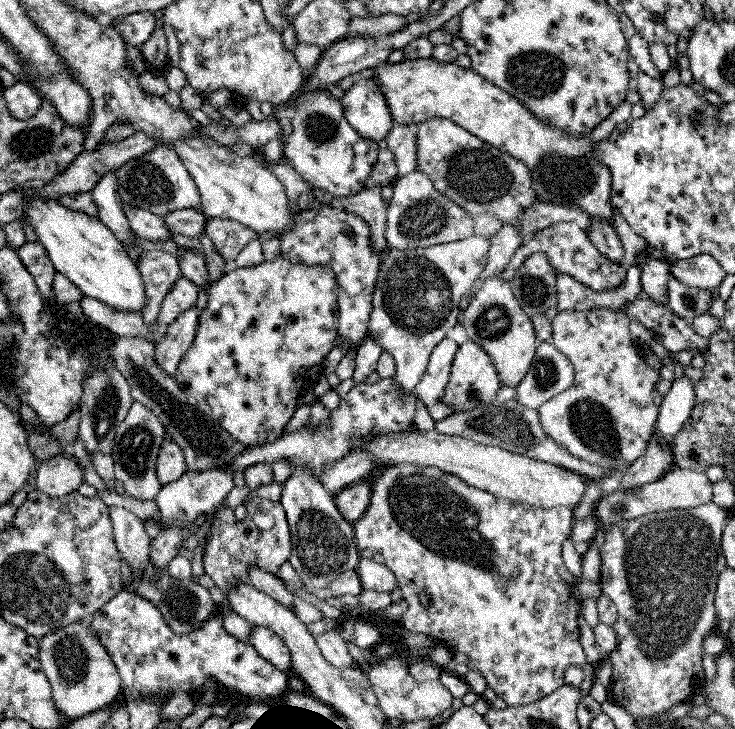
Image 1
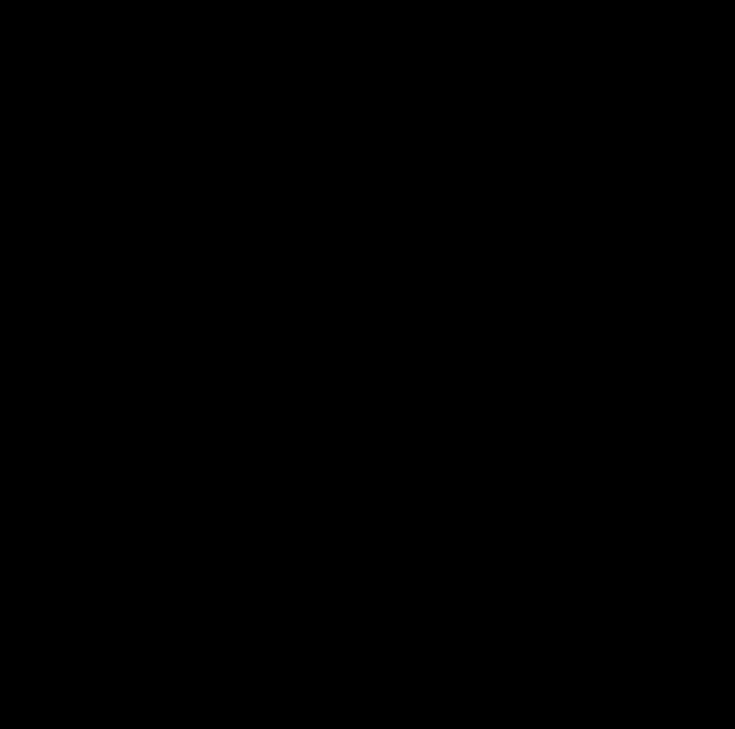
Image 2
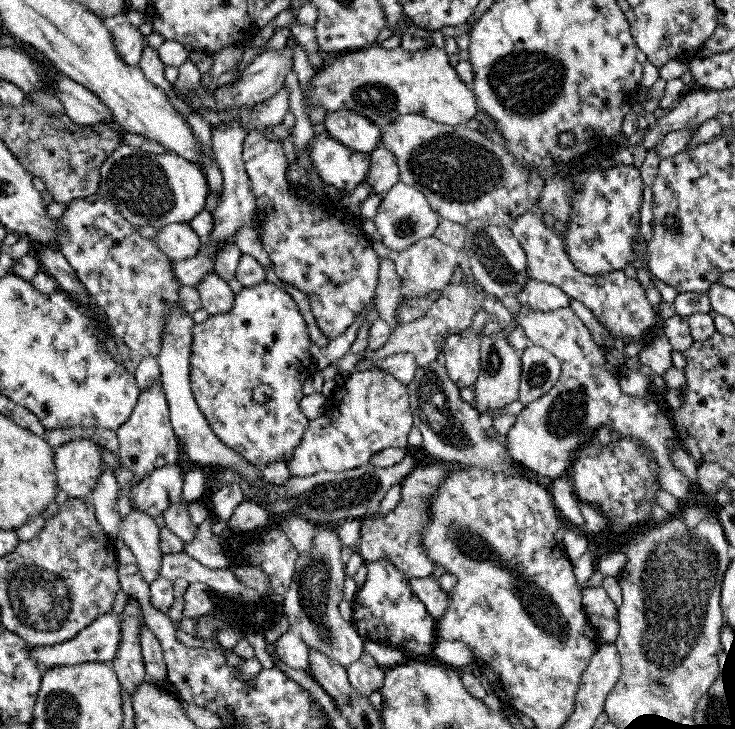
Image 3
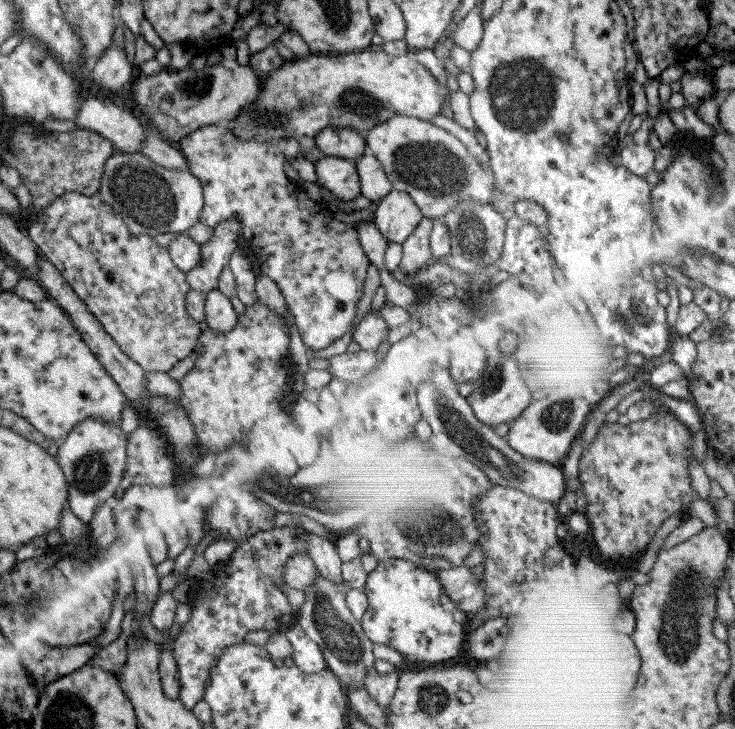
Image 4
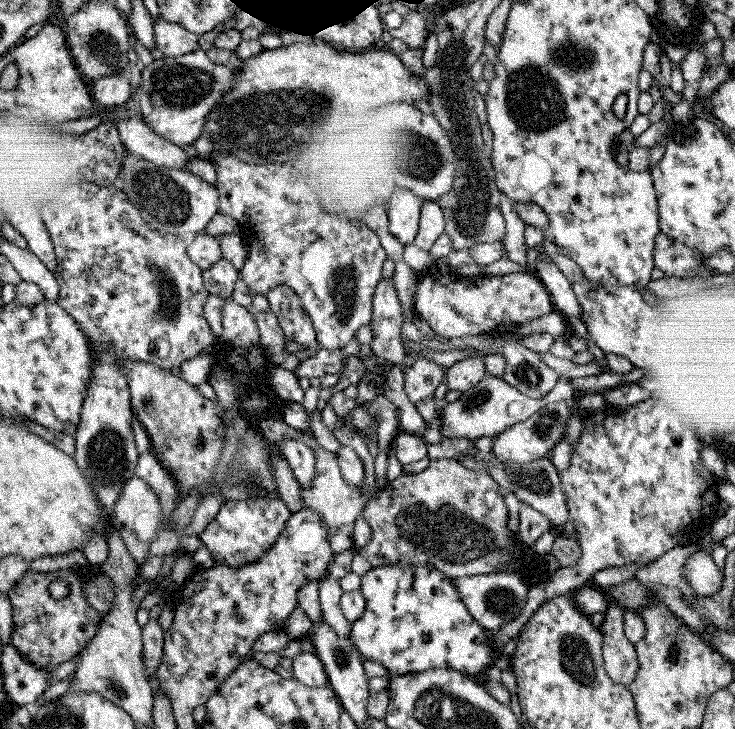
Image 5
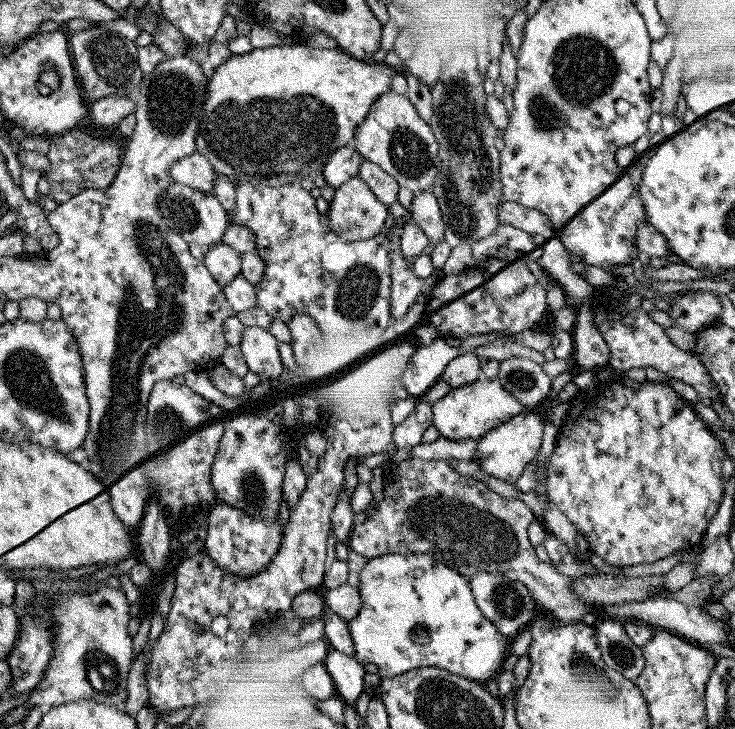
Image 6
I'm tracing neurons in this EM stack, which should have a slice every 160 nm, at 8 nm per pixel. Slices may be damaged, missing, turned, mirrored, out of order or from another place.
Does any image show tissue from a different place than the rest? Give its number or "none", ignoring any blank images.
none

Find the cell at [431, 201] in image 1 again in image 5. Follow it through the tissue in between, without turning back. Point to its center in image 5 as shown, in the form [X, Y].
[403, 207]

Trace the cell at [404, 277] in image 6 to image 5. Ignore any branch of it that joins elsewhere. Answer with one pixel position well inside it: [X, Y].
[387, 316]

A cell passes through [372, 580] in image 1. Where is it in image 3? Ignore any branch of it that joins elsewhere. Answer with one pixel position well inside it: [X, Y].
[435, 601]

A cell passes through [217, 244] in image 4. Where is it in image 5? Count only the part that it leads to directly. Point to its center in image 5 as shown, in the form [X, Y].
[220, 280]

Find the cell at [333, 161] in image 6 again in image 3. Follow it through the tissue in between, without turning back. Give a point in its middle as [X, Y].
[357, 134]

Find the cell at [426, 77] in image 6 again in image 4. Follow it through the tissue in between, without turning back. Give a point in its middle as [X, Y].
[386, 20]

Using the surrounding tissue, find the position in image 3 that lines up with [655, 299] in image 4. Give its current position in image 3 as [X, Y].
[649, 303]

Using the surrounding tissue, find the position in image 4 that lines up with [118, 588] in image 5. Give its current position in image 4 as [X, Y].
[123, 582]

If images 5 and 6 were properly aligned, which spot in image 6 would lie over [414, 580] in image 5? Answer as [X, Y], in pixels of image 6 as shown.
[410, 574]

